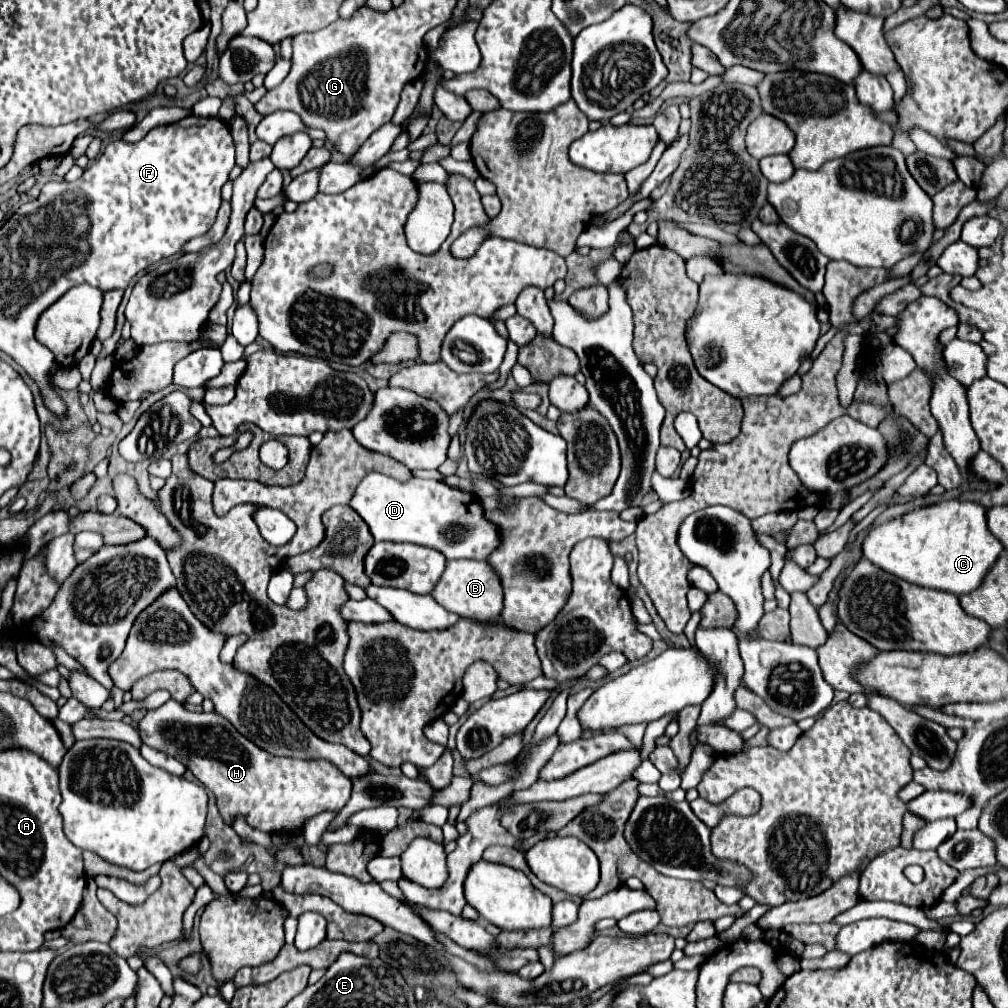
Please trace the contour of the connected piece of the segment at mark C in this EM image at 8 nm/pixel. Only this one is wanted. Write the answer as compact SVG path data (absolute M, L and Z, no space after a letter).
M945 499L913 509L887 523L873 525L861 541L861 553L883 571L929 589L955 595L971 593L983 581L1003 545L987 529L985 507L973 501Z

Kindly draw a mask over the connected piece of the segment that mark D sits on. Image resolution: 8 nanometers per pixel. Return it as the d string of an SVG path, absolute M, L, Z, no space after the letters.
M369 473L349 501L361 519L369 525L375 541L405 541L441 551L447 559L477 559L485 561L487 555L499 545L499 529L483 517L479 499L433 479L397 481L381 473Z

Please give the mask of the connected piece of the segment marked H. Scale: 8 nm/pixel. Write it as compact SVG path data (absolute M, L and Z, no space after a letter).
M175 699L149 711L139 723L139 733L145 745L175 755L175 759L183 761L185 767L213 791L219 813L227 825L243 817L259 831L297 835L311 817L323 811L339 811L351 795L351 781L331 761L275 757L245 739L219 713L189 711Z

